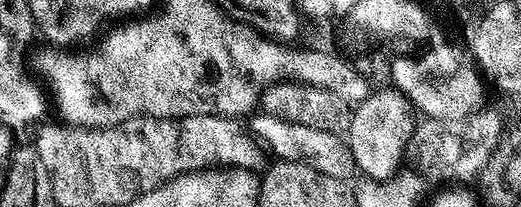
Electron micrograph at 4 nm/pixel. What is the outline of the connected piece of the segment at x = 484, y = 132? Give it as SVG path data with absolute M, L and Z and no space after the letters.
M484 108L479 113L470 114L455 121L445 121L424 117L420 119L404 150L404 161L417 174L426 179L469 180L480 175L489 156L501 140L505 130L500 116Z

